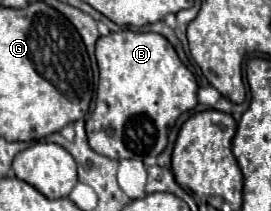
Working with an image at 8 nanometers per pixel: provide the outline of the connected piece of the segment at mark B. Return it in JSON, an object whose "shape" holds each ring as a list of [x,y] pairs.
{"shape":[[[110,32],[96,42],[100,82],[96,108],[86,120],[90,148],[106,158],[158,156],[168,144],[170,122],[198,104],[194,74],[180,62],[174,46],[156,32]]]}

